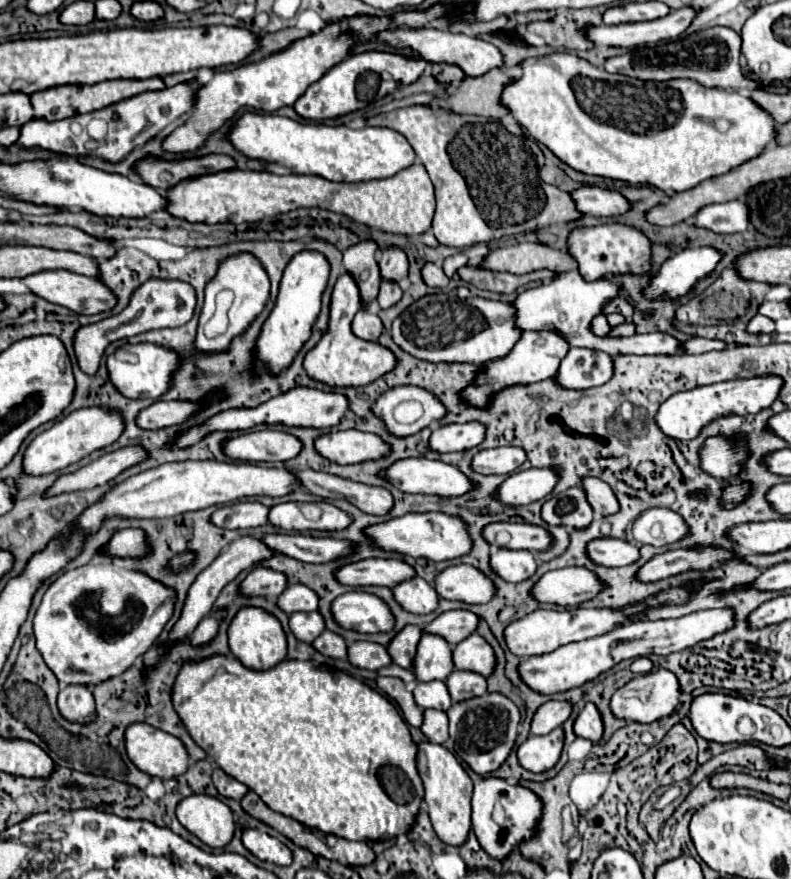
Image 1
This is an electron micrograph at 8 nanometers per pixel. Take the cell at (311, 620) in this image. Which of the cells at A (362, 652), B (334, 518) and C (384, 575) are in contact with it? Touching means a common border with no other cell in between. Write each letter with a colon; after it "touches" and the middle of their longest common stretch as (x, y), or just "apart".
A: apart
B: apart
C: apart

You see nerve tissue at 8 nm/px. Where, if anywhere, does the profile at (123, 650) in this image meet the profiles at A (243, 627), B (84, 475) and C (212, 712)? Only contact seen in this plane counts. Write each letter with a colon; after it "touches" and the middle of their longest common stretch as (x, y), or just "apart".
A: apart
B: apart
C: apart

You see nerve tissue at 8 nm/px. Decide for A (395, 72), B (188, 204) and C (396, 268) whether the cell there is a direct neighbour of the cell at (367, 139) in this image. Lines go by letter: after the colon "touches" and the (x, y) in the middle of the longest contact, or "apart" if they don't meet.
A: touches (315, 121)
B: touches (358, 181)
C: apart

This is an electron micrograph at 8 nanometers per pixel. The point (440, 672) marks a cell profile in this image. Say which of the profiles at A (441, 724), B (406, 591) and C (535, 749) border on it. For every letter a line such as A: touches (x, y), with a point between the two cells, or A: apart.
A: apart
B: apart
C: apart

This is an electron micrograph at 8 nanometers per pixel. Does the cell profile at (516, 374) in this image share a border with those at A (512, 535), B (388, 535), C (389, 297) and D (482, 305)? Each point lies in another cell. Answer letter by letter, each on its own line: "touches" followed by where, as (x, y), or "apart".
A: apart
B: apart
C: apart
D: touches (505, 354)

